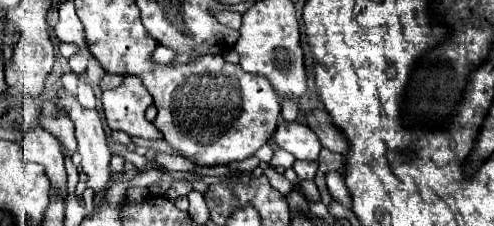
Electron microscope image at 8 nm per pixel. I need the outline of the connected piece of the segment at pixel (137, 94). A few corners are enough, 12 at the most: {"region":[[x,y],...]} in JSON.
{"region":[[139,78],[103,92],[111,130],[147,140],[161,138],[145,118],[153,104]]}

